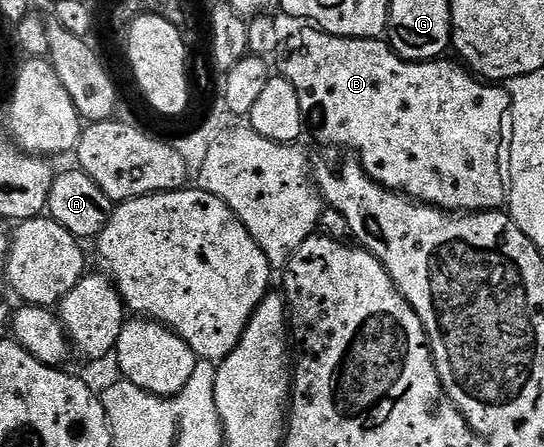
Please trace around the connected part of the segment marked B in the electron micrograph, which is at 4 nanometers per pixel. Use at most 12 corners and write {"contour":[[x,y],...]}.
{"contour":[[301,25],[302,111],[379,185],[507,203],[504,86]]}

